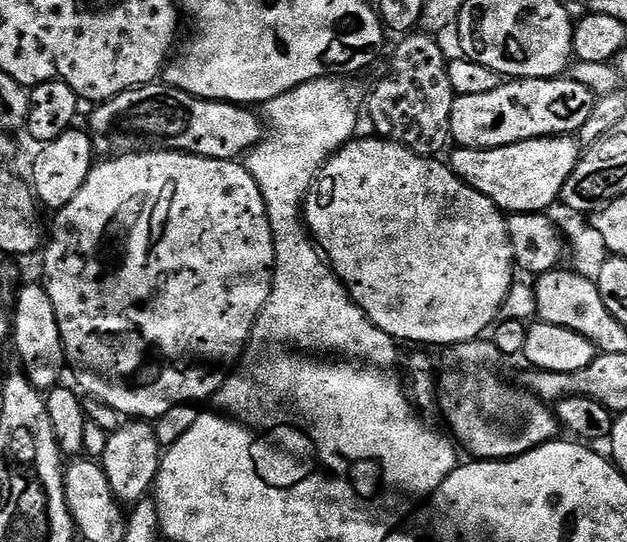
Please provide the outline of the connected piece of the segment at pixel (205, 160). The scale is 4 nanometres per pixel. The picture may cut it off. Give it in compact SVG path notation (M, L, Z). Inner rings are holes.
M141 149L135 153L120 153L112 158L116 159L108 159L105 163L97 162L93 166L86 185L82 185L78 194L63 208L64 215L68 218L68 244L65 245L64 252L56 247L49 249L48 260L44 263L44 271L48 274L46 286L58 313L67 358L108 379L109 385L116 390L116 396L110 399L115 410L140 421L155 421L162 417L162 413L174 409L179 403L195 404L200 401L196 399L208 399L211 395L213 398L228 380L230 372L243 356L252 331L256 328L256 318L262 313L272 292L278 235L274 230L269 200L259 178L235 158L215 159L210 155L197 155L191 151L175 149ZM147 355L148 375L136 375Z

